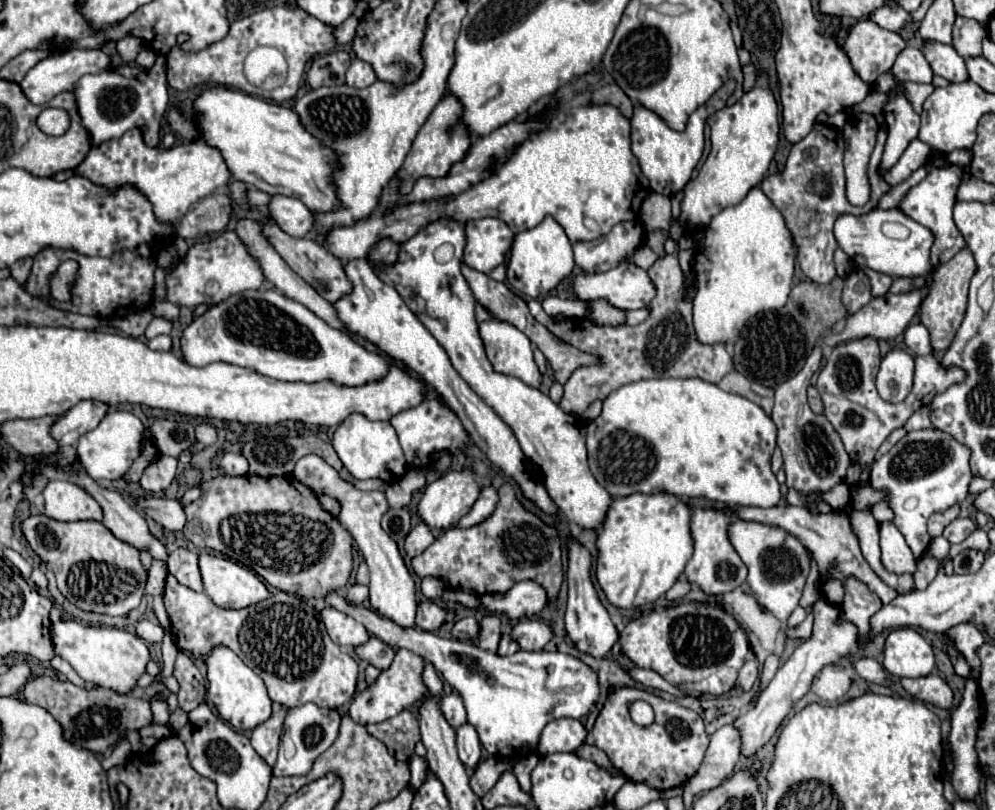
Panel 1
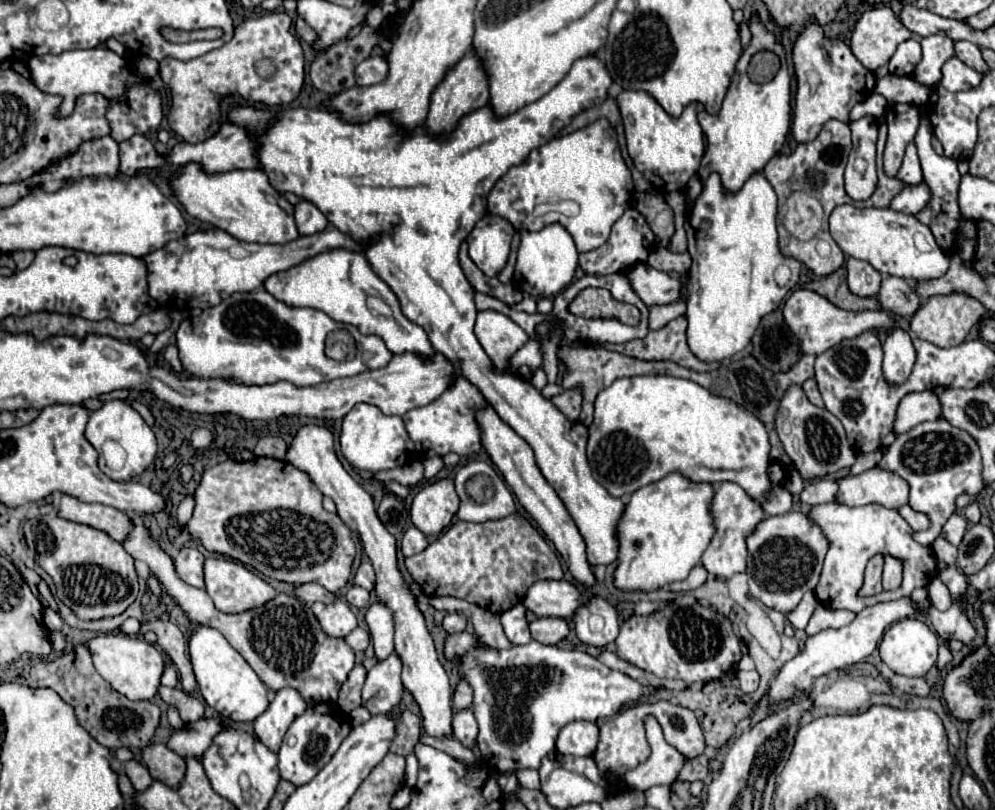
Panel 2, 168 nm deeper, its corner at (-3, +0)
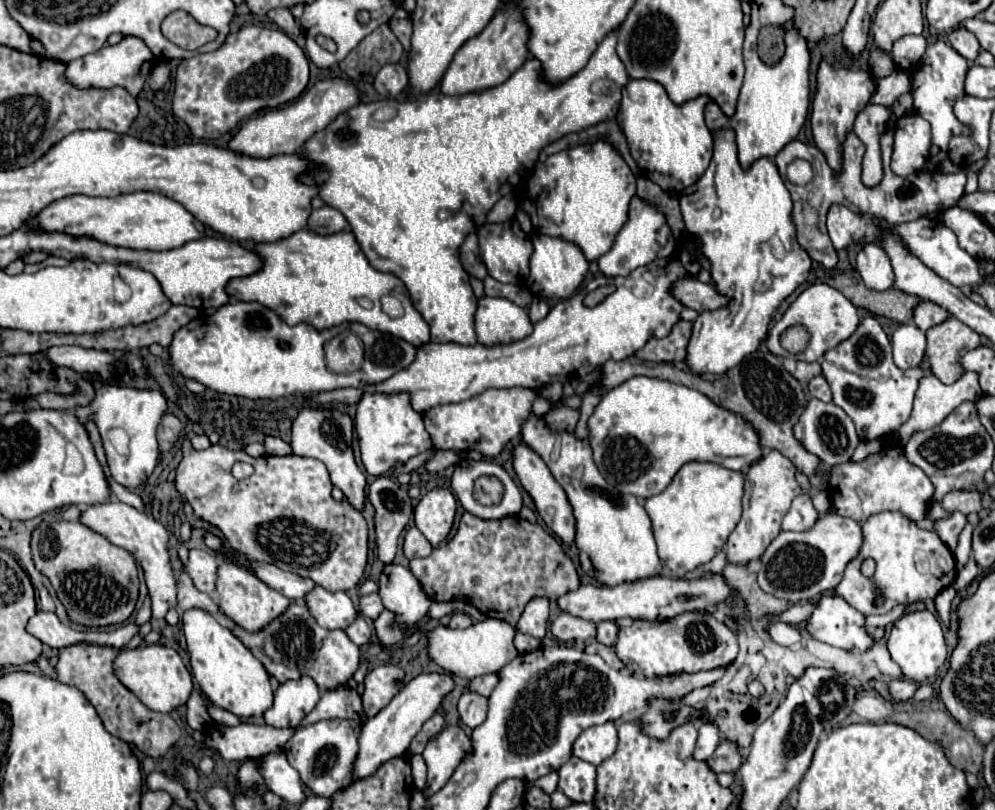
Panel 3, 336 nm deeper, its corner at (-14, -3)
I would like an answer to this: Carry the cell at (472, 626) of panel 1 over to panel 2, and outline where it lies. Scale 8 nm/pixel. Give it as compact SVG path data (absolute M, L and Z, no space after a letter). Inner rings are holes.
M449 613L449 615L443 619L443 627L445 627L447 633L465 631L465 629L467 629L467 617L461 615L461 613Z

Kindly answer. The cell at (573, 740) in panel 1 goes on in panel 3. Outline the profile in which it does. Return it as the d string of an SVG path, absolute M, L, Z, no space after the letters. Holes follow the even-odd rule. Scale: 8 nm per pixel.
M606 722L600 726L592 726L578 736L578 740L574 742L574 756L598 766L614 754L616 744L616 726L612 722Z

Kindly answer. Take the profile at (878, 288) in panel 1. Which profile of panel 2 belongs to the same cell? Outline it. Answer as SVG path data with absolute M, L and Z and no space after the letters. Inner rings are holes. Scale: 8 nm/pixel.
M901 277L883 279L877 299L883 309L889 309L889 311L903 315L903 317L911 317L921 305L921 299L913 291L911 283Z

